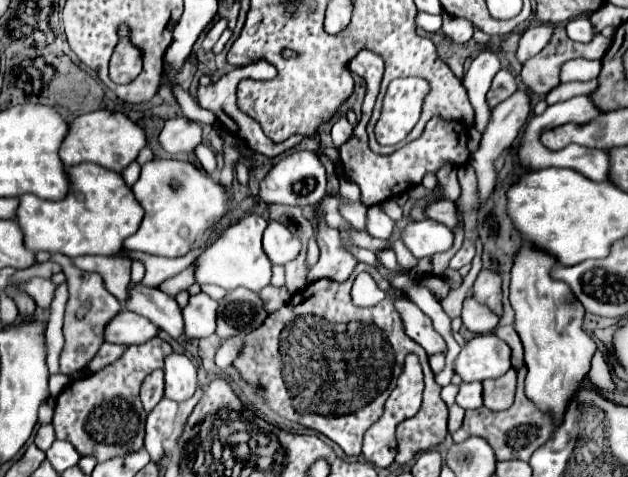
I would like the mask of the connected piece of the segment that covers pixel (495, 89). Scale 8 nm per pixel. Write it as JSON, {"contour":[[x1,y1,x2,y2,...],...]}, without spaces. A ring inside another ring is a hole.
{"contour":[[499,71,491,83,491,89,487,93,487,103,489,107,495,107,503,99,511,97,517,91,517,81,511,71]]}

